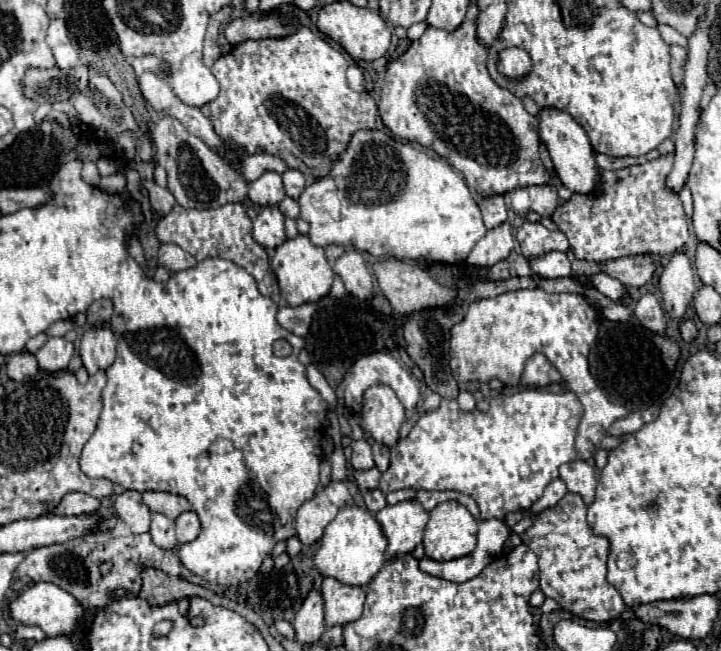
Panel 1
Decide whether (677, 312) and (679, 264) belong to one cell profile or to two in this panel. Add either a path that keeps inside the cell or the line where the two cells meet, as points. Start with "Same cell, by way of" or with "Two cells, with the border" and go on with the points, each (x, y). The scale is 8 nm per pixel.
Same cell, by way of (676, 288)

